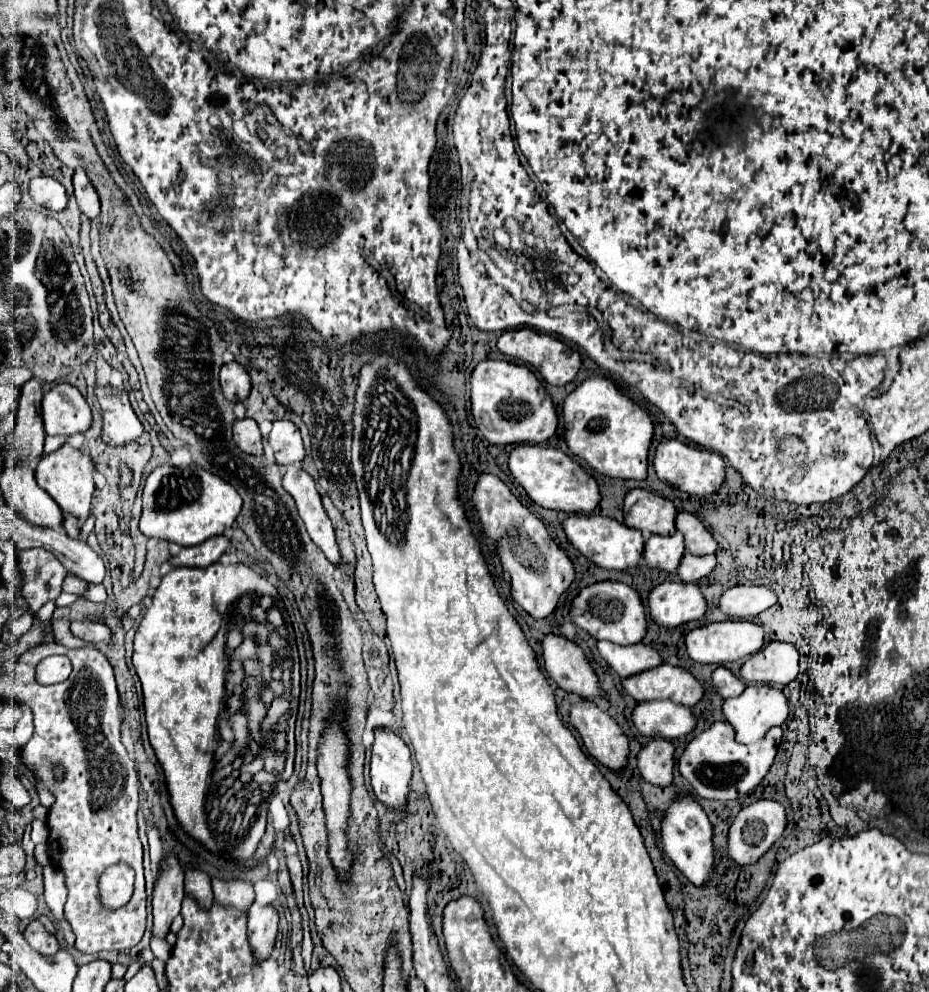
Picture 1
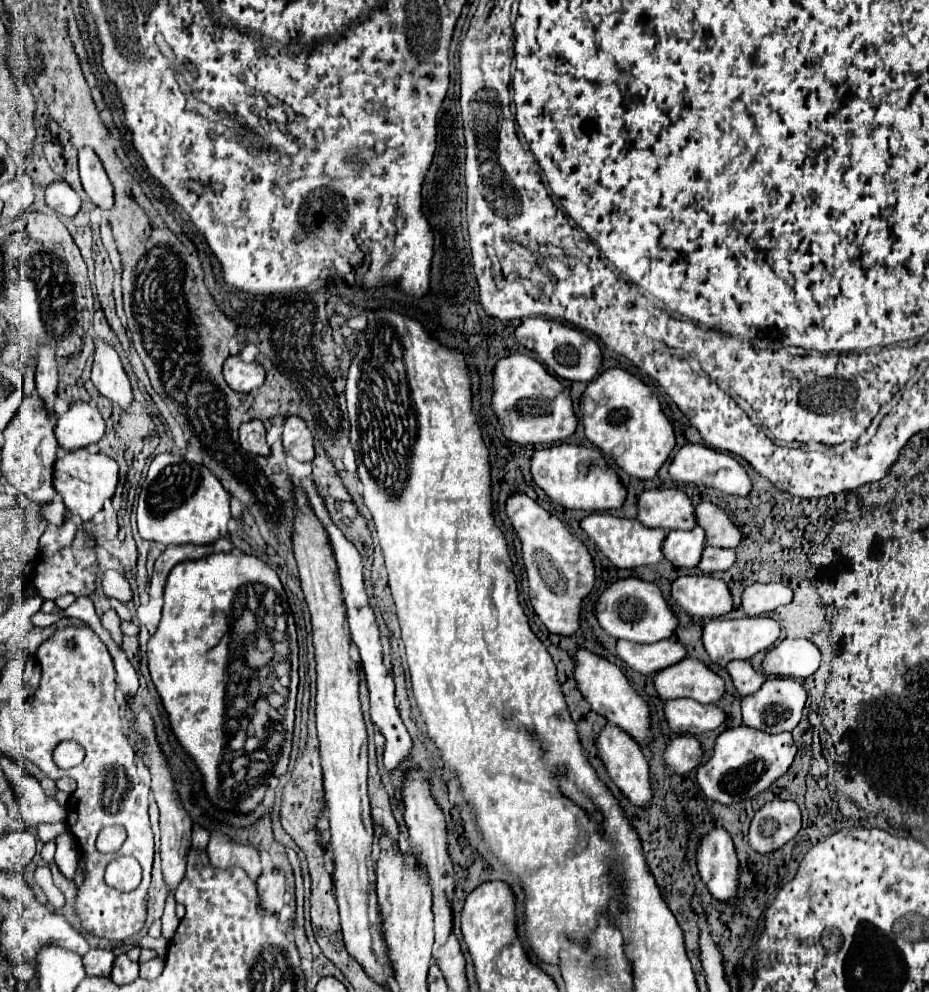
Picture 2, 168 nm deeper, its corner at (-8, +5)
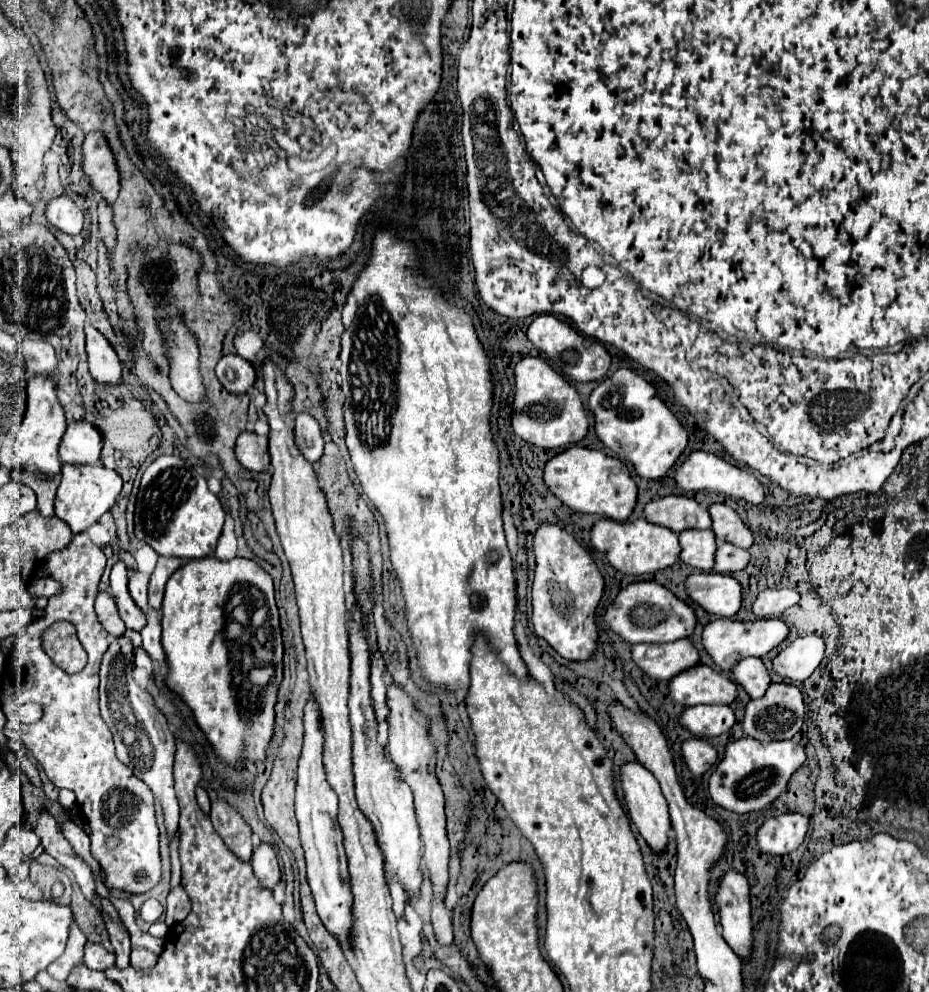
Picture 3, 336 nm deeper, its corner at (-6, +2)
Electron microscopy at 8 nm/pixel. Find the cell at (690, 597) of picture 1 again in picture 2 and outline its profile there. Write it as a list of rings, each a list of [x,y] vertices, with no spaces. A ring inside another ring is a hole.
[[[683,575],[675,579],[671,601],[693,617],[721,617],[731,611],[727,583],[711,575]]]

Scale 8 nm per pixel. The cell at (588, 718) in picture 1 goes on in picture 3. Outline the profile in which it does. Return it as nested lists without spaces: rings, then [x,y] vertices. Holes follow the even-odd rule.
[[[627,762],[627,764],[621,766],[621,784],[623,784],[625,802],[627,802],[627,810],[629,810],[631,820],[635,822],[639,834],[649,844],[651,852],[661,856],[667,850],[667,844],[669,844],[669,838],[671,838],[671,820],[669,820],[667,800],[663,798],[657,780],[639,762]]]

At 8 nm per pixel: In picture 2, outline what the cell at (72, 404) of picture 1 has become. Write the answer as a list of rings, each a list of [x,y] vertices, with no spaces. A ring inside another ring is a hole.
[[[75,401],[67,409],[67,413],[57,417],[55,437],[65,451],[97,443],[103,433],[105,421],[93,403]]]

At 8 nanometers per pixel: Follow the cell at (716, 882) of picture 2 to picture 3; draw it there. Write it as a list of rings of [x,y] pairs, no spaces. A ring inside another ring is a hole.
[[[733,870],[727,872],[715,894],[715,904],[719,906],[725,942],[729,942],[741,960],[749,962],[753,952],[753,922],[747,878]]]

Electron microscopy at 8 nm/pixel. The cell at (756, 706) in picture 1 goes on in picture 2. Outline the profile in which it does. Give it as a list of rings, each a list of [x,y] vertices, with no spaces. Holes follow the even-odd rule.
[[[767,679],[759,691],[747,695],[741,699],[741,709],[743,709],[743,723],[747,727],[761,729],[765,733],[781,733],[781,731],[793,731],[797,723],[803,717],[803,707],[805,707],[805,689],[801,683],[795,679]]]

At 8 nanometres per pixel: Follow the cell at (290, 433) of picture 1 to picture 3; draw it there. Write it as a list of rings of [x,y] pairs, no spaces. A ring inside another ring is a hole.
[[[301,412],[297,414],[295,418],[295,440],[297,440],[297,446],[301,448],[303,456],[309,460],[309,462],[317,462],[323,454],[323,432],[319,428],[319,422],[307,414],[307,412]]]

